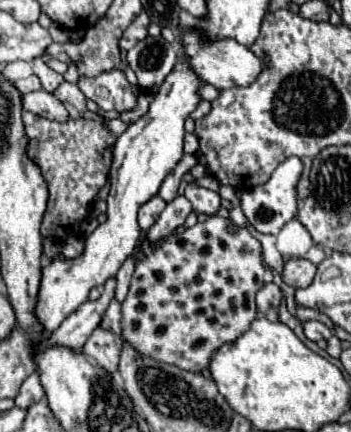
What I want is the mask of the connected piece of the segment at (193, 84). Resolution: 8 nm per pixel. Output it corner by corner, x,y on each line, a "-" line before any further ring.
181,57
175,69
165,77
165,83
155,95
149,111
139,121
131,123
123,135
117,137
113,149
113,167
109,173
111,191
107,199
107,223
99,225
85,239
85,251
81,257
73,261
55,259
43,269
35,311
49,333
53,333
71,313
77,311
81,303
87,301
91,287
101,287
109,277
115,277
123,261
133,253
141,235
141,229
137,225
137,211
143,203
157,195
163,179
181,161
185,135
183,121
201,101
197,95
197,89
201,85
203,81

